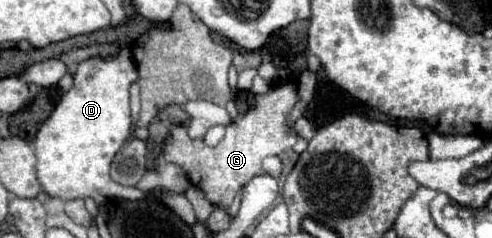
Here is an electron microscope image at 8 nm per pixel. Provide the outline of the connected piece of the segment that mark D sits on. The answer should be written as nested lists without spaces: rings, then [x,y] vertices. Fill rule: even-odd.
[[[121,47],[115,57],[93,55],[79,63],[73,87],[61,97],[51,117],[35,137],[37,179],[47,195],[59,199],[93,197],[97,205],[107,199],[143,199],[147,193],[117,185],[109,177],[109,165],[131,133],[129,89],[139,81],[137,63],[129,47]]]

